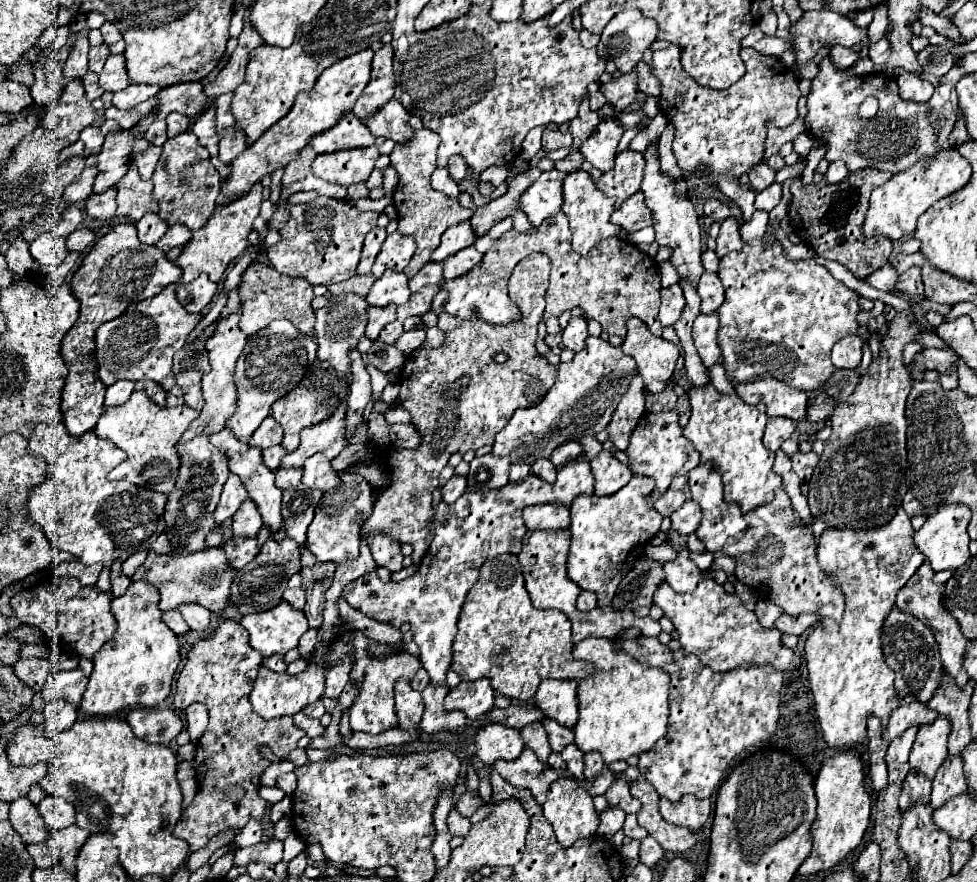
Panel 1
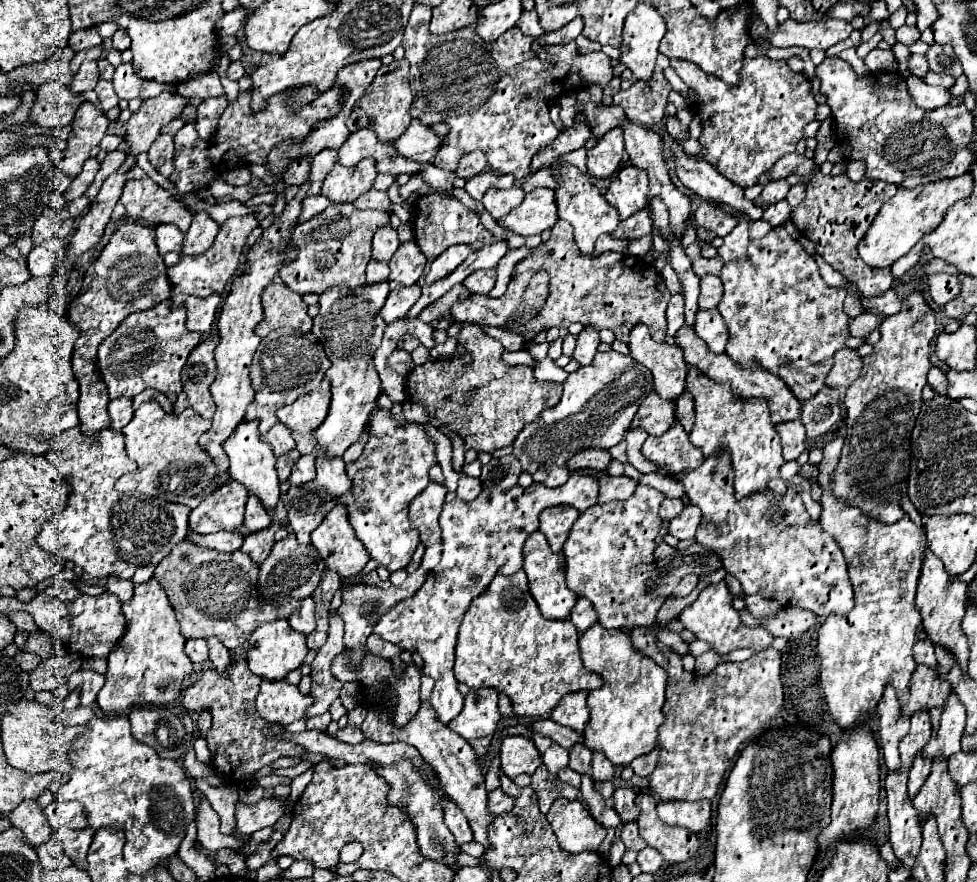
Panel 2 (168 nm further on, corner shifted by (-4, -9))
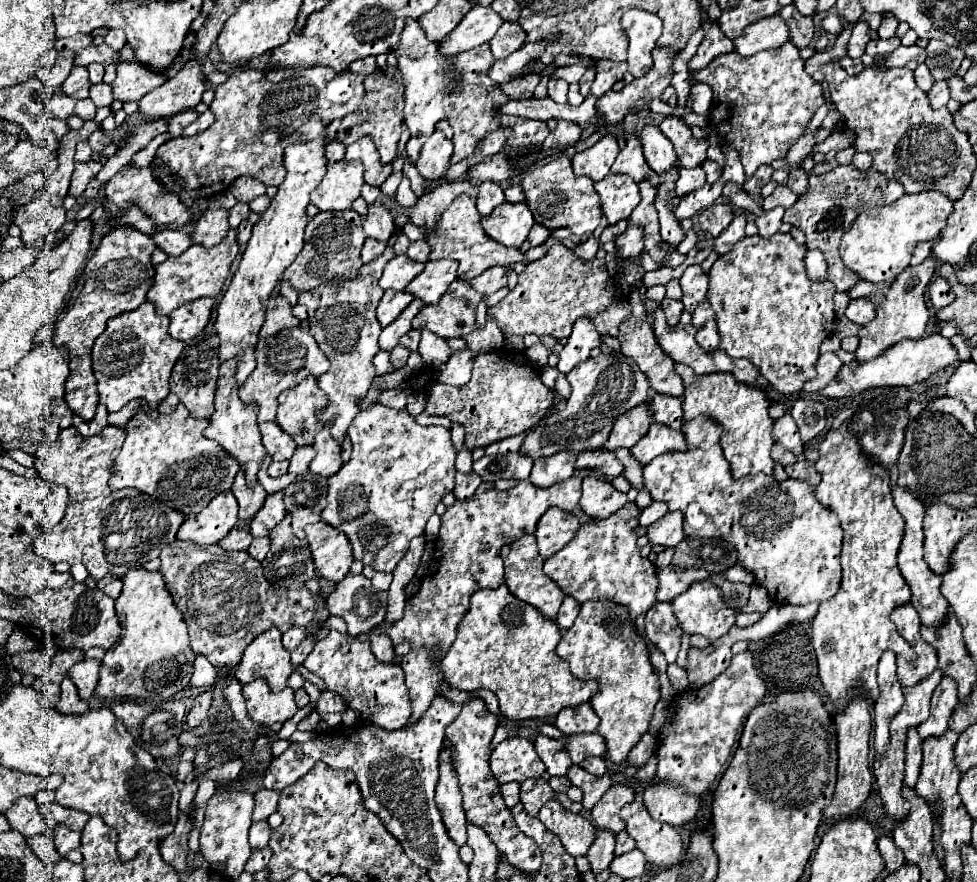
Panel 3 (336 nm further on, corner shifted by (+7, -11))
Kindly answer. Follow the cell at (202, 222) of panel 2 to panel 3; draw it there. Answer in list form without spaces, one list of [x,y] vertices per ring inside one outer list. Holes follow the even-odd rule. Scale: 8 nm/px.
[[[205,210],[197,220],[191,222],[189,238],[193,244],[209,248],[217,244],[217,240],[225,238],[227,230],[229,230],[227,210]]]

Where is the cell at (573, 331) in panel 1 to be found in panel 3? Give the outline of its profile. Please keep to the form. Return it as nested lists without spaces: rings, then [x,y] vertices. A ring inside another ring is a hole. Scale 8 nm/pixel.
[[[579,318],[573,324],[573,332],[559,354],[559,364],[557,364],[559,372],[563,374],[571,372],[579,362],[587,360],[591,350],[597,346],[601,346],[601,334],[595,330],[595,326],[589,320]]]

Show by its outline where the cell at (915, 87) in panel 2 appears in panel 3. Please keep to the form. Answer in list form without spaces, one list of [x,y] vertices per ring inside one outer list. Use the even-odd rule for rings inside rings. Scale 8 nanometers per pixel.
[[[935,82],[933,86],[931,86],[931,90],[927,92],[927,96],[929,96],[929,104],[931,104],[931,108],[943,108],[943,106],[947,106],[947,102],[949,102],[949,88],[947,88],[947,82]]]

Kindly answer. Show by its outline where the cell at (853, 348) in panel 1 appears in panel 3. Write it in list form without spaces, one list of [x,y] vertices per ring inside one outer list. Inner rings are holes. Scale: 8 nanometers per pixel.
[[[833,352],[821,354],[819,360],[817,360],[817,376],[813,380],[809,380],[803,390],[807,394],[821,392],[837,376],[837,372],[839,372],[841,366],[843,366],[843,362],[837,358],[837,354],[833,354]]]

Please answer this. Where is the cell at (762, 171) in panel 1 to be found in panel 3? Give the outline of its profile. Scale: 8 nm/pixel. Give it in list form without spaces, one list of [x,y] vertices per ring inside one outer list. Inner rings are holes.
[[[777,186],[771,196],[763,198],[761,206],[763,206],[763,210],[773,210],[773,208],[777,208],[777,206],[791,208],[795,200],[797,200],[797,194],[793,194],[787,186]]]

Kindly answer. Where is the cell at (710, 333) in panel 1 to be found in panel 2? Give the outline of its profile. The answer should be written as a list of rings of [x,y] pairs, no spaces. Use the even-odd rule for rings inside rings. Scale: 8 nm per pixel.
[[[698,310],[694,322],[696,334],[708,344],[708,348],[716,354],[722,354],[728,340],[728,328],[718,310]]]

